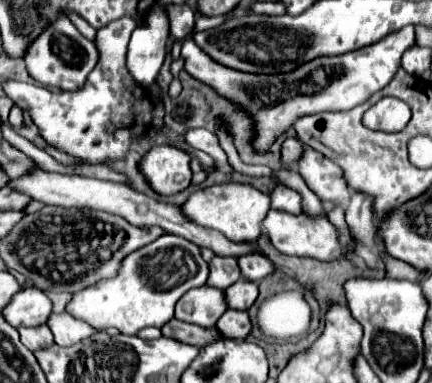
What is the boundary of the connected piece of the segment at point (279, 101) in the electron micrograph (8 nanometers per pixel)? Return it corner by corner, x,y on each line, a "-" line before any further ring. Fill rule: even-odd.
405,26
371,46
335,58
317,58
289,74
271,74
271,76
247,74
221,66
213,58
209,58
193,40
183,42
181,56
185,58
185,70
193,78
213,86
221,96
237,104
243,104
243,108
255,118
257,124
253,146
259,152
265,152
279,134
287,132
287,128
295,124
299,116
325,110
351,110
353,106
363,104
371,94
389,84
389,80
397,74
401,66
401,56
413,46
415,46
415,28

